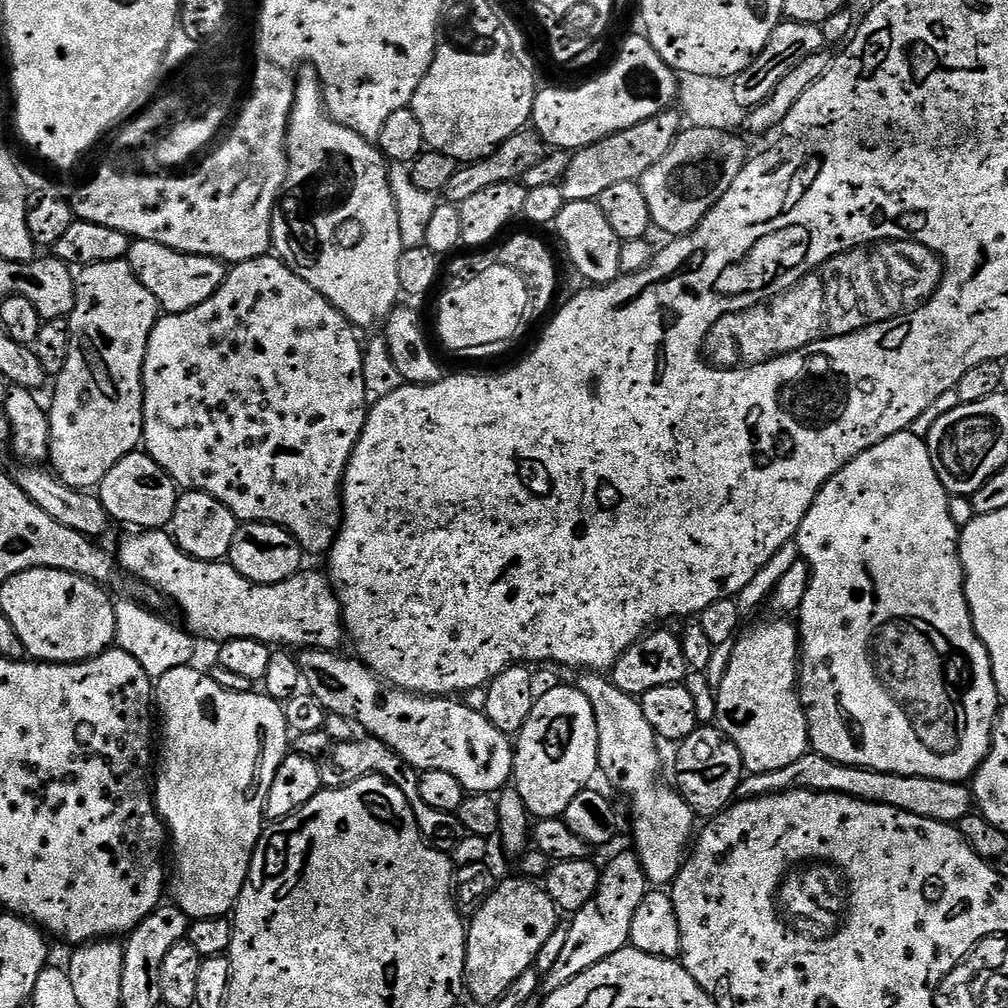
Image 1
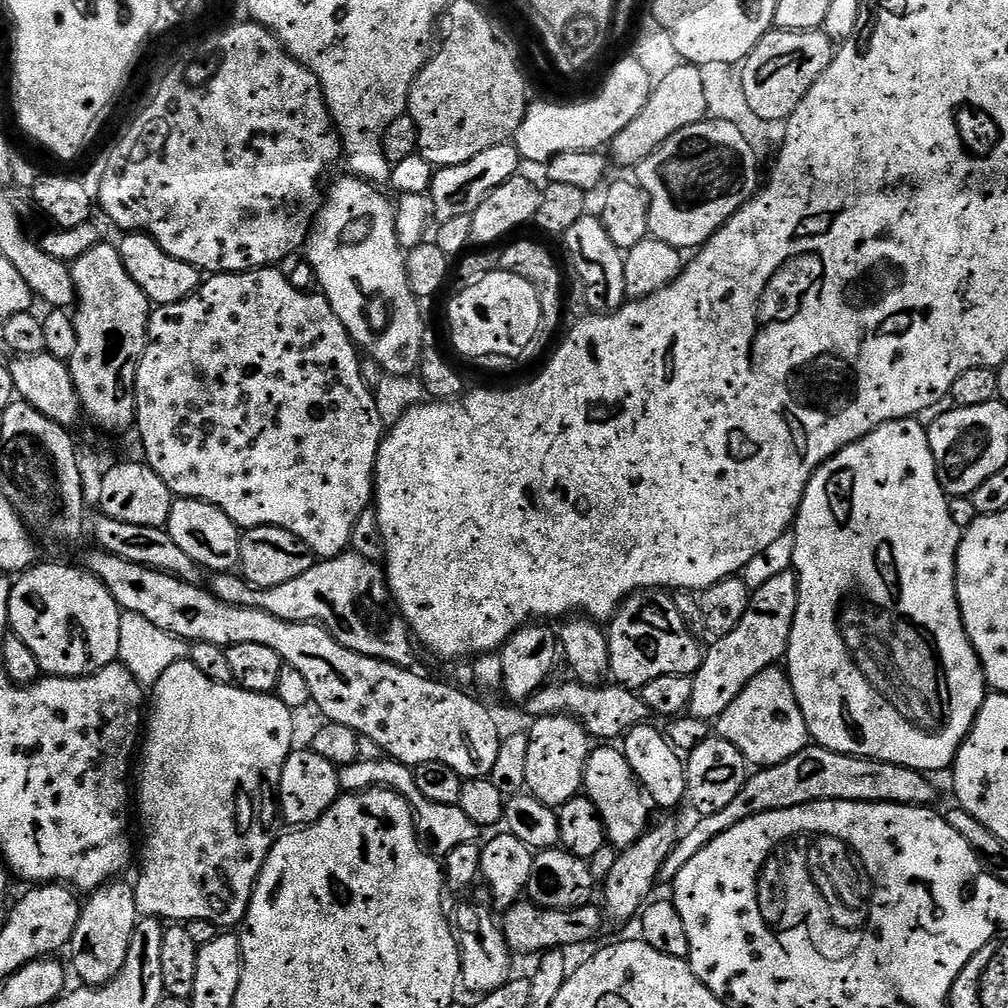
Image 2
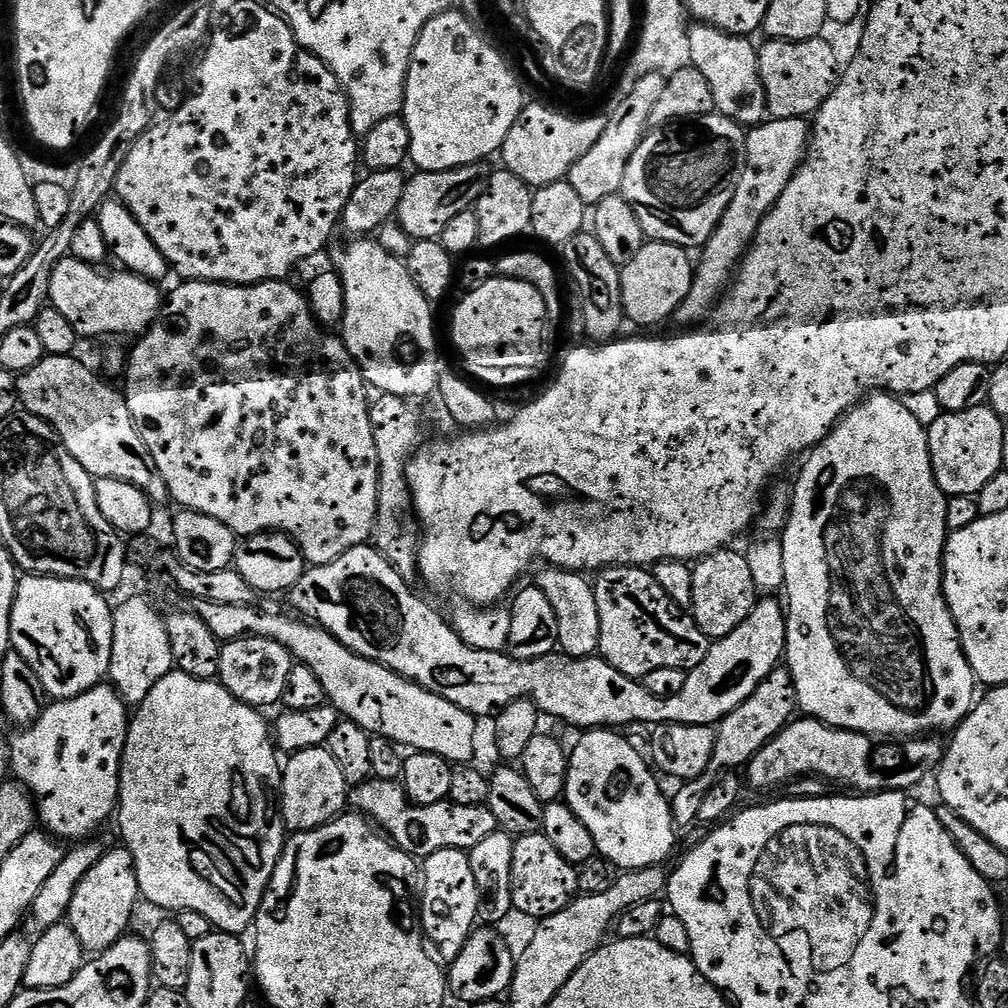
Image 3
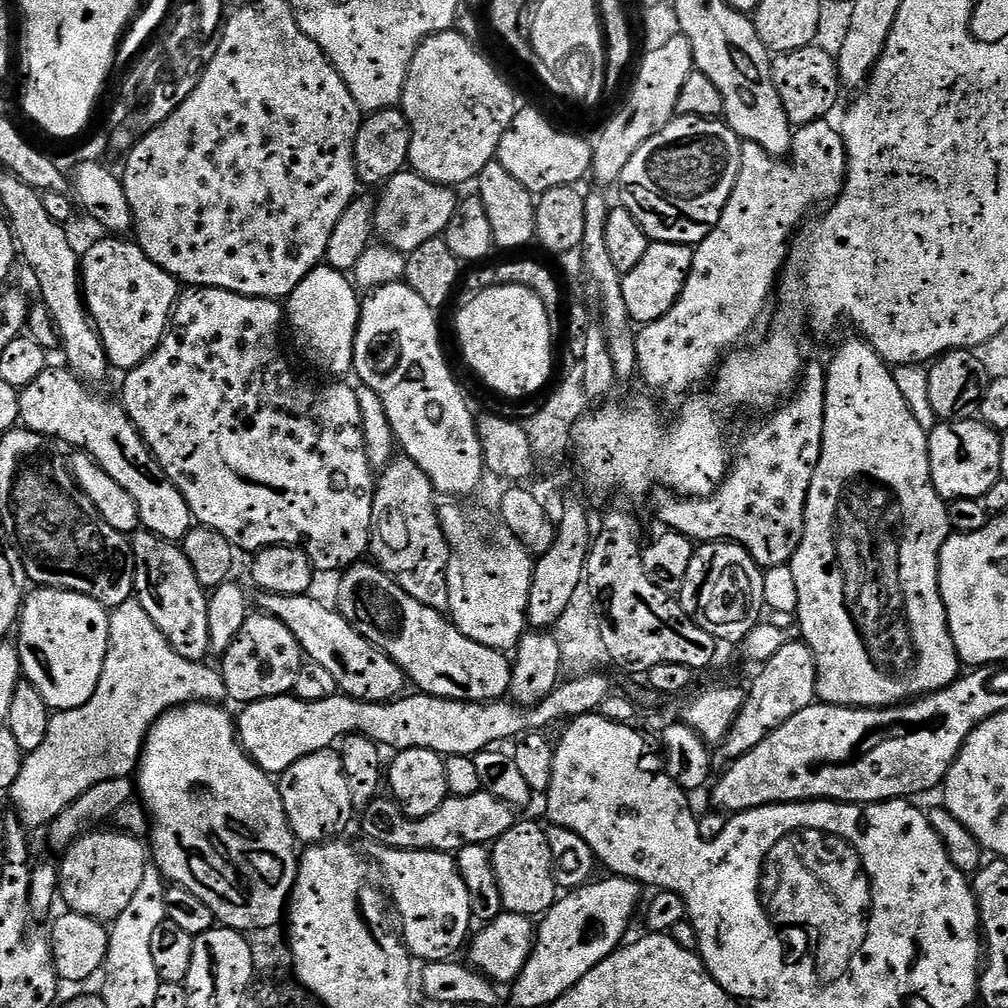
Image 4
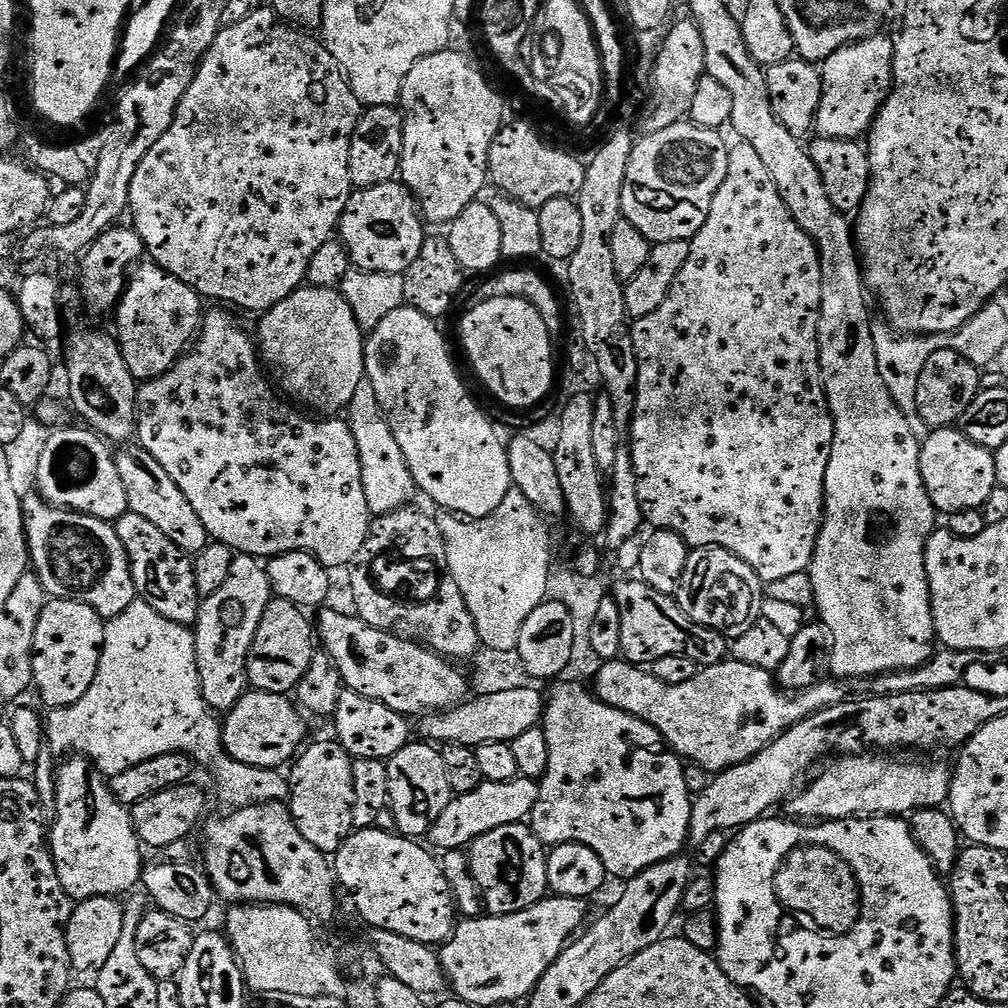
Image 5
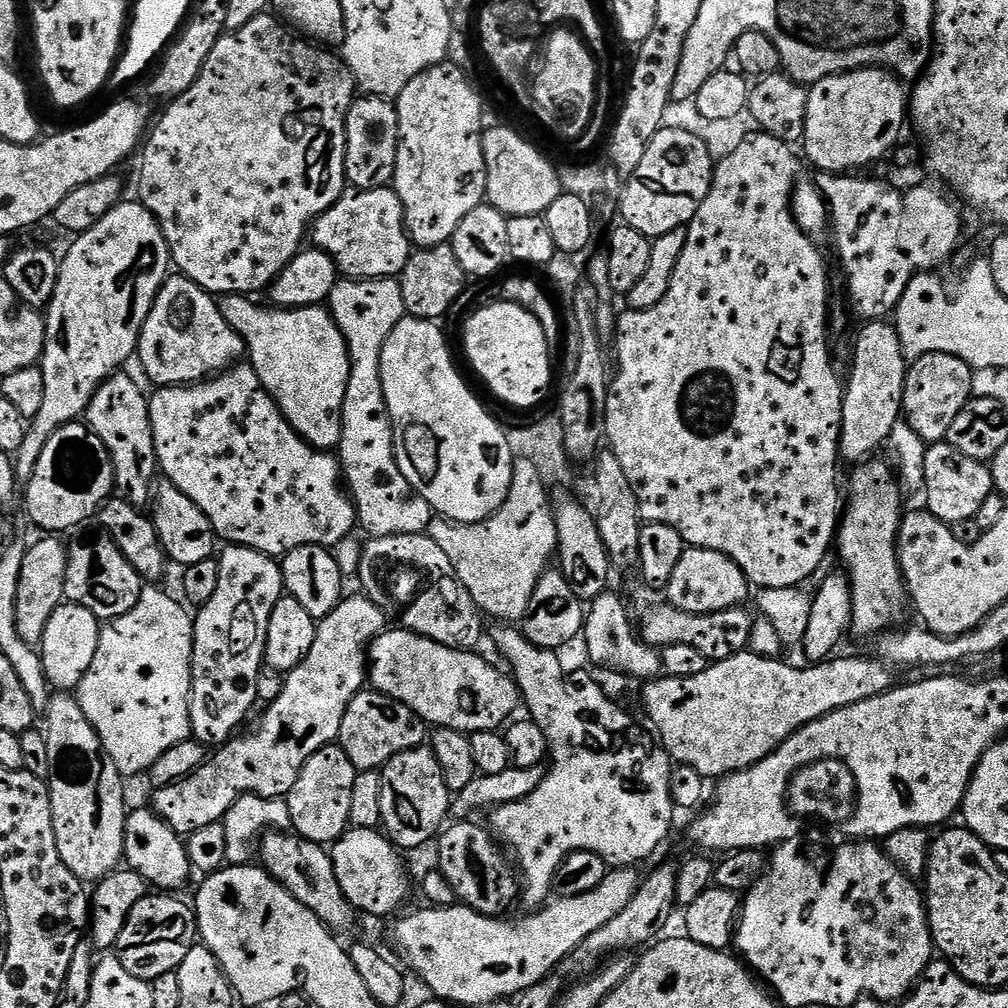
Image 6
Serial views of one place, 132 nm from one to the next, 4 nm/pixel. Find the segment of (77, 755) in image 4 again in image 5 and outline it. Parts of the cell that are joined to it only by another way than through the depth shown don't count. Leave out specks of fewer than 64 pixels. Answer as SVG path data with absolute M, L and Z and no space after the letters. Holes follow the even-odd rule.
M137 599L122 614L115 616L113 620L107 621L104 626L104 649L100 652L100 661L98 662L98 670L94 682L90 686L90 690L86 690L86 694L82 694L82 698L78 698L78 702L74 702L65 708L54 708L47 713L46 716L46 740L56 752L68 752L79 754L92 761L105 777L111 778L122 774L122 770L130 770L134 766L138 766L138 762L146 762L146 758L154 758L161 756L167 752L182 752L191 754L195 763L200 764L216 779L216 788L220 791L220 800L228 807L228 810L245 808L250 804L268 804L271 802L284 802L290 796L290 780L283 771L274 768L255 768L254 766L246 766L242 762L230 755L224 748L224 730L221 721L218 719L217 713L213 712L204 701L204 695L200 689L200 679L198 678L198 666L196 665L196 637L191 627L179 624L173 620L168 620L158 610L154 610L154 606L150 606L145 600Z

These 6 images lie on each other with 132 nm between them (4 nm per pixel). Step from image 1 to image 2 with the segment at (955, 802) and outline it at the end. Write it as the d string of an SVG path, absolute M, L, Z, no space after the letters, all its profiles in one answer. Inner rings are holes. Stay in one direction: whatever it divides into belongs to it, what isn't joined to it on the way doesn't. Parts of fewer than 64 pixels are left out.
M819 746L803 748L794 758L786 758L786 762L778 762L769 768L760 768L749 775L748 780L738 790L729 804L722 810L714 810L714 814L706 814L697 819L697 824L688 833L681 835L676 841L674 850L662 862L660 880L675 881L676 876L718 834L726 834L730 826L738 826L746 818L754 818L758 814L766 814L770 810L786 810L803 804L826 802L827 800L845 800L846 802L862 802L863 804L915 804L928 806L933 803L936 792L927 775L918 770L903 768L890 762L871 760L865 756L847 756L834 750L826 750Z

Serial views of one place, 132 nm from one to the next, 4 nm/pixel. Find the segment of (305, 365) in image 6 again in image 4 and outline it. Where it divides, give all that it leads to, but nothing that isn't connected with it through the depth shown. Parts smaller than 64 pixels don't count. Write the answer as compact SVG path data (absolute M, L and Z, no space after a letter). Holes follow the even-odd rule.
M317 266L315 270L308 273L308 277L292 292L286 300L286 320L294 331L300 335L300 340L312 351L312 356L329 372L329 377L344 378L347 372L353 371L354 362L354 342L356 341L356 331L360 321L361 297L358 289L345 273L334 270L327 266Z

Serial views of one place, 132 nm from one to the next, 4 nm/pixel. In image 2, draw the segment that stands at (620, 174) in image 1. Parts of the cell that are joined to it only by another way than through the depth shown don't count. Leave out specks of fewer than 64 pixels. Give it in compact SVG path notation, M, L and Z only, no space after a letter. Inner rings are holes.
M681 62L672 73L666 74L666 78L655 81L652 94L648 97L646 106L638 114L638 118L634 118L634 122L630 122L630 126L626 126L622 134L612 139L611 159L615 163L617 160L622 167L628 170L635 169L636 165L650 158L650 154L654 154L654 150L658 150L662 142L678 134L678 130L696 124L707 116L706 93L699 67L695 64Z

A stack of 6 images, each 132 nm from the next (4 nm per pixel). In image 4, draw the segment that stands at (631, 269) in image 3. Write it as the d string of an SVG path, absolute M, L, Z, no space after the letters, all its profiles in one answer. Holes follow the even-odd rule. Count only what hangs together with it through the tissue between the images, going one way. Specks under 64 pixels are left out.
M649 243L646 255L638 261L634 270L623 273L622 298L626 298L626 310L630 310L633 325L643 326L662 318L682 294L686 278L692 269L693 249L686 244Z

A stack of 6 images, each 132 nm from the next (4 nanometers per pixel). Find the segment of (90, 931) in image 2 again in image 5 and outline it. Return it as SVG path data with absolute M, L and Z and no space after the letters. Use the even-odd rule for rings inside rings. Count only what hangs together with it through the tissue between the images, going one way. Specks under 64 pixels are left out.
M79 754L68 759L73 760L66 761L56 776L56 821L53 819L50 824L52 857L58 878L66 894L76 902L99 896L123 897L141 883L146 867L146 860L140 857L142 845L133 813L112 793L111 783L91 760Z

